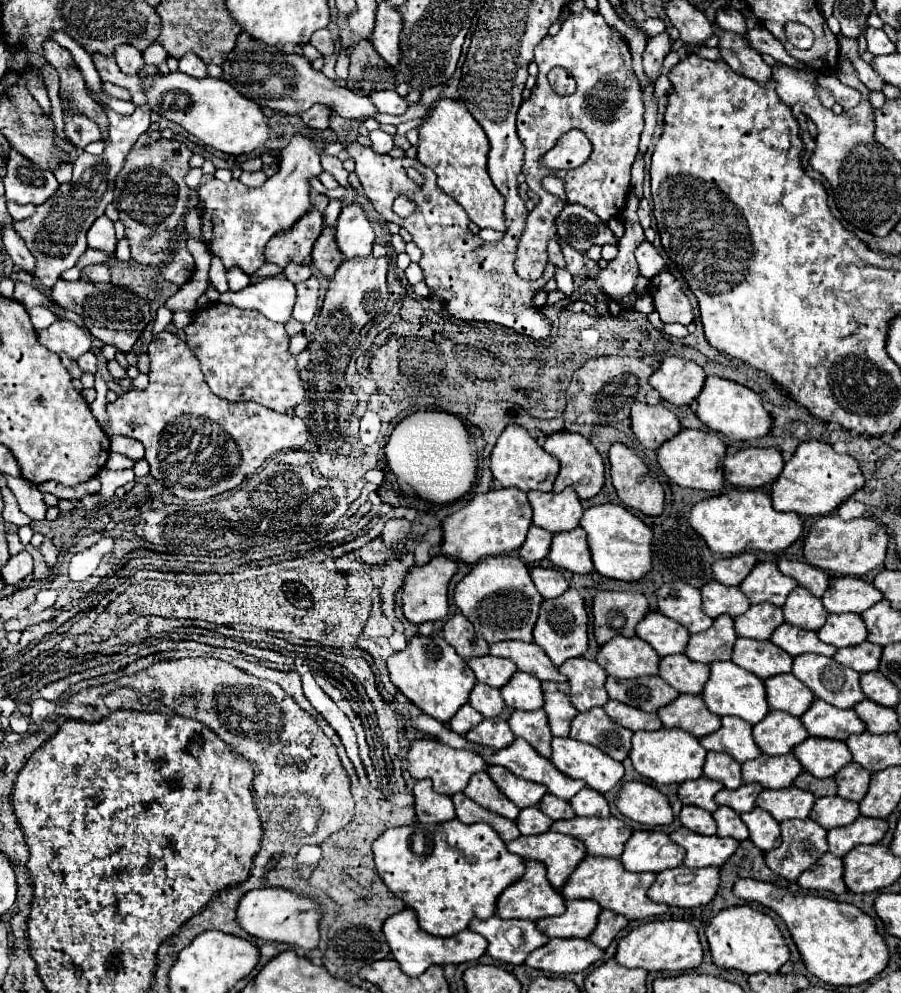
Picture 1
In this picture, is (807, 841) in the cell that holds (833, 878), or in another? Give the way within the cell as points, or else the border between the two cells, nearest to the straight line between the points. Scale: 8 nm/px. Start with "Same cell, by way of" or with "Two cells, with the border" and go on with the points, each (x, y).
Two cells, with the border (797, 882), (797, 879), (811, 865), (814, 865), (819, 857), (828, 852)

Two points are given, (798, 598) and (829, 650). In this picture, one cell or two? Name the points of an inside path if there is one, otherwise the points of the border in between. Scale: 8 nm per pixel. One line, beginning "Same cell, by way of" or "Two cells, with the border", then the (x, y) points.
Two cells, with the border (784, 622), (789, 623), (789, 625), (794, 625), (795, 627), (800, 627), (801, 629), (808, 629), (809, 631), (817, 632)

